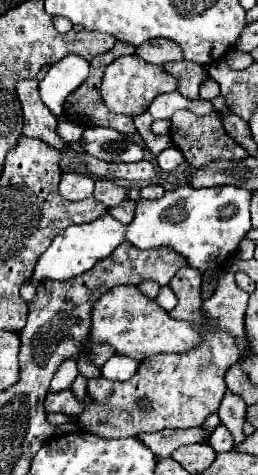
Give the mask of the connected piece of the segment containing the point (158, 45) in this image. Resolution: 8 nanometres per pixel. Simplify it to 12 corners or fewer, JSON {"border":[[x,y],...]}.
{"border":[[167,39],[147,41],[137,53],[147,63],[163,67],[183,59],[181,49]]}

